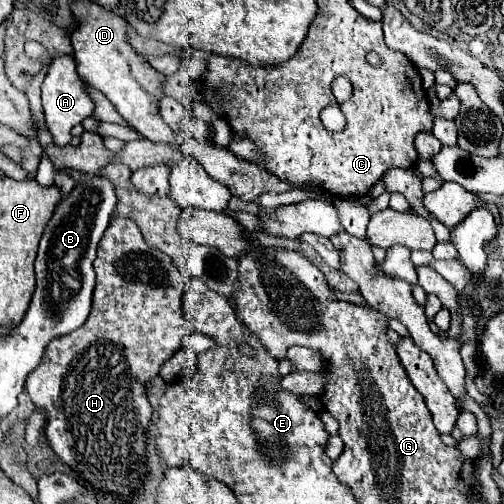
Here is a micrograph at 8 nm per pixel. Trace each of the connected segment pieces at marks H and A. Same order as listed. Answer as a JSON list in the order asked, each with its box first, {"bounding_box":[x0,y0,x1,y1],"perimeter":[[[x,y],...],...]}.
[{"bounding_box":[26,218,190,502],"perimeter":[[[112,218],[98,242],[94,270],[96,288],[86,324],[48,344],[42,364],[26,380],[26,392],[34,406],[46,416],[44,436],[52,452],[72,468],[76,478],[100,494],[112,494],[128,502],[148,474],[146,432],[152,406],[146,394],[146,382],[160,374],[160,368],[184,346],[190,334],[190,324],[182,312],[182,296],[188,288],[188,278],[164,252],[146,246],[134,222],[122,218]]]},{"bounding_box":[42,56,94,148],"perimeter":[[[58,56],[50,62],[50,68],[48,68],[46,78],[42,82],[42,106],[44,106],[48,130],[54,138],[54,144],[60,146],[60,148],[70,144],[72,128],[76,124],[82,124],[84,118],[92,116],[94,104],[84,90],[84,82],[80,80],[80,76],[76,72],[76,64],[74,64],[72,56]]]}]

